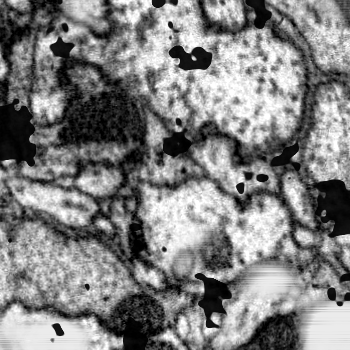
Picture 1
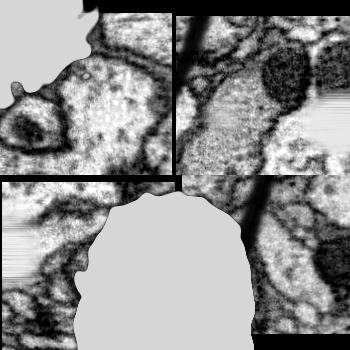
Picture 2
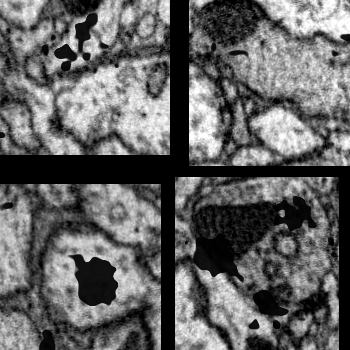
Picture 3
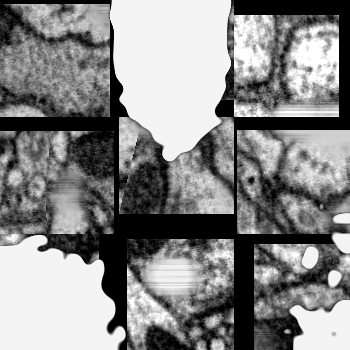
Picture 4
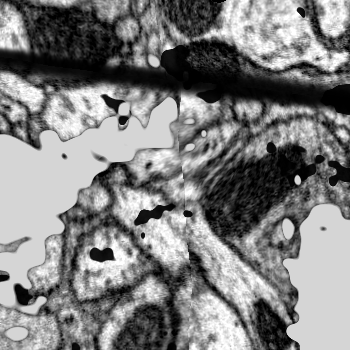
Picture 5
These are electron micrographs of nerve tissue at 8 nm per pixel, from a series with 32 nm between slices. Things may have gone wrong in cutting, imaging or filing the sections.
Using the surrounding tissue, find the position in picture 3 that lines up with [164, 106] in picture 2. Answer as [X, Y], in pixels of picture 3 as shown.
[80, 219]

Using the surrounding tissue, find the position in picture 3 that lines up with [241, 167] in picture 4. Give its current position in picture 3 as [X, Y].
[11, 114]

